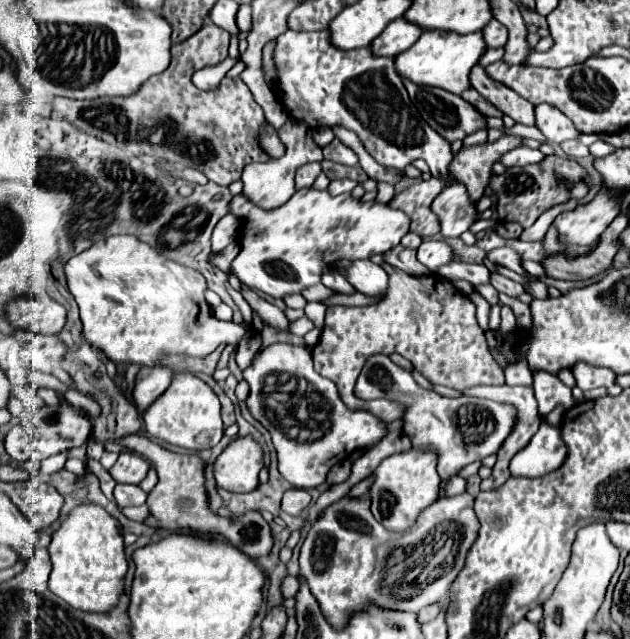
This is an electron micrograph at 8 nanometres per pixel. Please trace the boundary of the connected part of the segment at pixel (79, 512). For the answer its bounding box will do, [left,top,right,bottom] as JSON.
[48,502,128,612]

